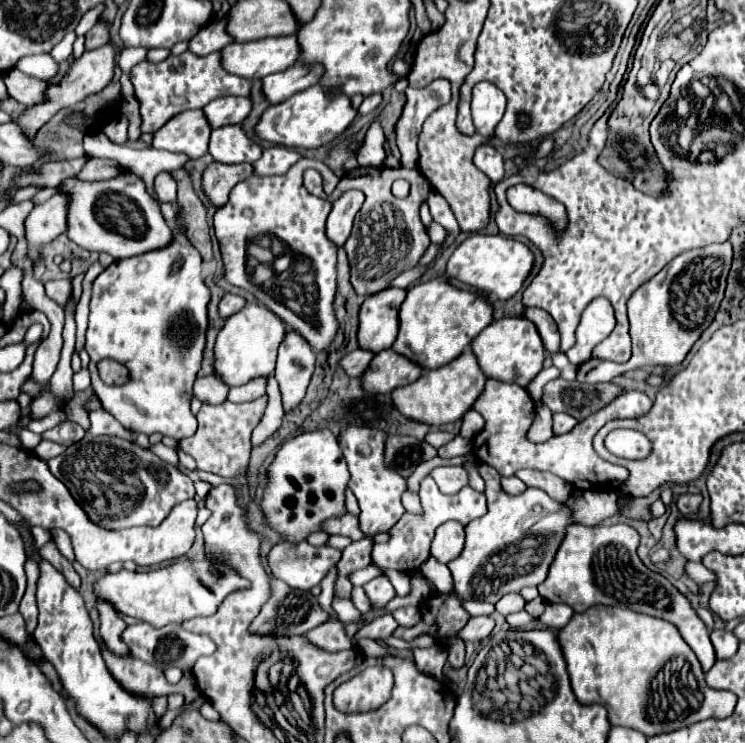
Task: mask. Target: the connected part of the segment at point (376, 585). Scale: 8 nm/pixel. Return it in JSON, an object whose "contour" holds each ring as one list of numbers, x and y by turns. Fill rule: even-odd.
{"contour":[[385,575,375,577,373,581,369,581,369,583,365,585,365,591,367,591,367,595,369,595,369,599,371,599,371,605,373,605,375,609,381,609,389,599,395,597,395,589,393,589,389,577,385,577]]}

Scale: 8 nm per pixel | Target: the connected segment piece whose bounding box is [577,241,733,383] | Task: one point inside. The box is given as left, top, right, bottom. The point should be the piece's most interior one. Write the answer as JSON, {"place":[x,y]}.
{"place":[668,314]}

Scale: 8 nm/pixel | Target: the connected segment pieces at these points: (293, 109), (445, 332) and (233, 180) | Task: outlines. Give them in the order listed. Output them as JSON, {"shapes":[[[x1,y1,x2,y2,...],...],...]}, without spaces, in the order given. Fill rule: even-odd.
{"shapes":[[[313,85,291,99,271,105,263,111,259,123,255,125,255,135,261,141,269,141,273,145,283,145,287,149,317,149,323,145,329,145,335,137,339,137,349,123,357,117,357,111,351,109,351,101,345,99,345,95,335,97,333,101,325,99,325,93,321,87]],[[433,279,411,287,399,307,399,335,391,349,417,363,421,369,437,369,451,363,493,321,491,301,479,293,461,291,445,279]],[[213,161,211,165,207,165,205,173,203,173,203,191,209,199,211,205,221,207,227,203,229,191,243,179,251,177,253,169,247,163,239,163,239,165,223,165]]]}

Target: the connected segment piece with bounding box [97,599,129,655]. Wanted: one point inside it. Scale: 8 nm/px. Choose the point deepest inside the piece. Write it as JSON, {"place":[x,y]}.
{"place":[111,624]}

